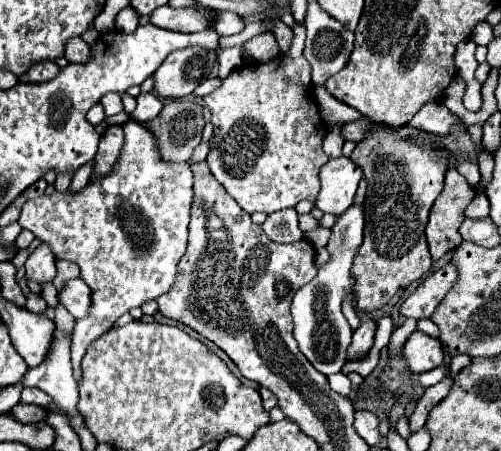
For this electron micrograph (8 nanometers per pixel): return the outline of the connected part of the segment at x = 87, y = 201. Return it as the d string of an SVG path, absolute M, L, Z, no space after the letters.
M125 123L125 143L119 159L111 171L103 177L91 179L85 191L75 195L67 189L63 193L55 191L53 195L41 195L29 199L19 215L19 225L29 229L37 239L47 243L57 259L73 261L81 269L81 279L91 287L91 311L87 319L79 319L73 331L71 343L71 363L73 375L81 381L81 357L85 355L87 345L97 339L101 333L109 331L113 323L133 307L139 307L145 301L157 299L175 281L177 263L187 249L187 225L189 209L193 201L193 173L191 163L171 163L163 161L159 153L157 139L151 131L137 123Z

